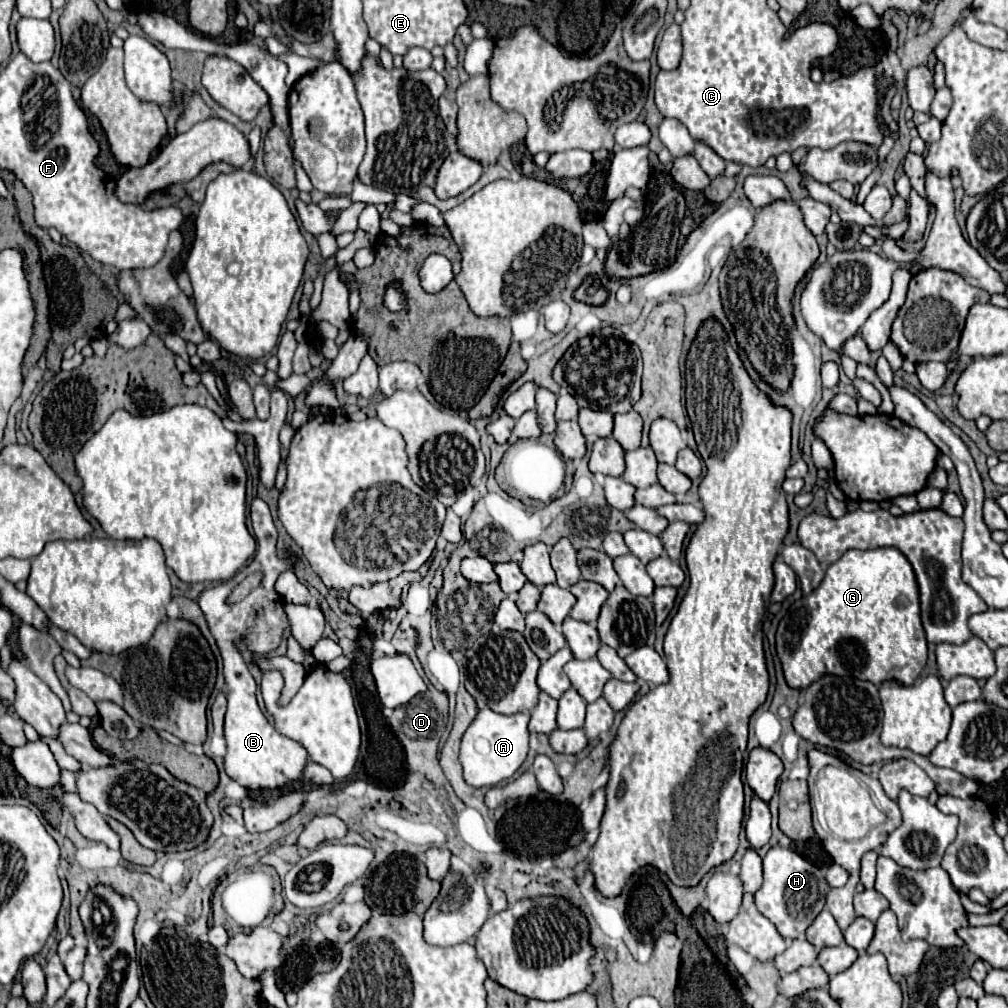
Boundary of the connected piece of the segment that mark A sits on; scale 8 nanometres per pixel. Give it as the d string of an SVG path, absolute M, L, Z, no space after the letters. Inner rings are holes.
M488 707L480 709L472 725L462 737L460 761L464 767L464 779L472 787L492 787L504 779L510 779L518 767L524 763L528 753L528 723L530 713L516 715L500 715L490 711Z

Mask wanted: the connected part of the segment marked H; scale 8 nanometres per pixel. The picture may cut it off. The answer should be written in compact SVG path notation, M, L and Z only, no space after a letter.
M776 845L764 857L764 883L754 893L754 903L758 911L776 925L776 931L784 939L798 939L824 909L828 889L830 887L818 867L802 859L792 849Z

